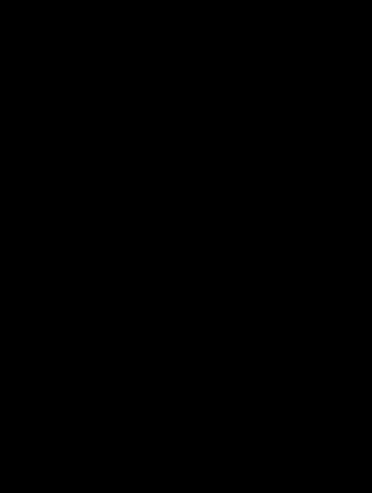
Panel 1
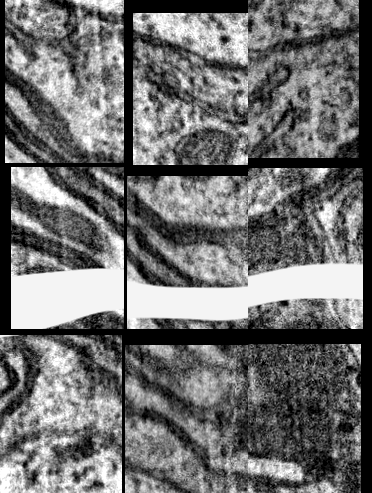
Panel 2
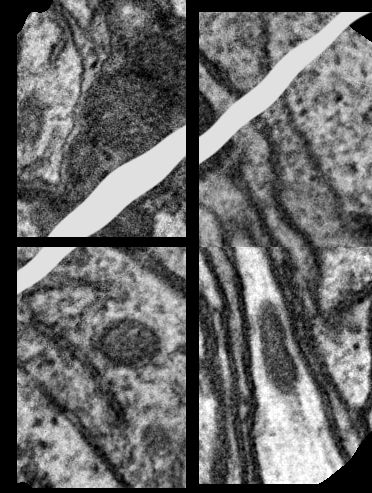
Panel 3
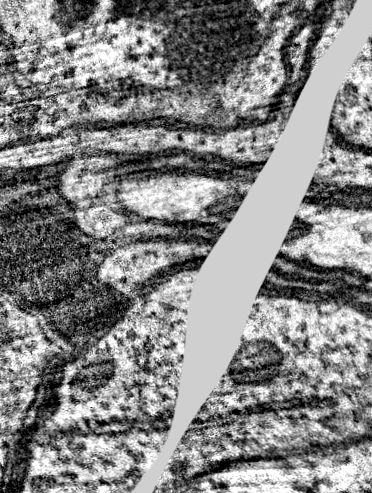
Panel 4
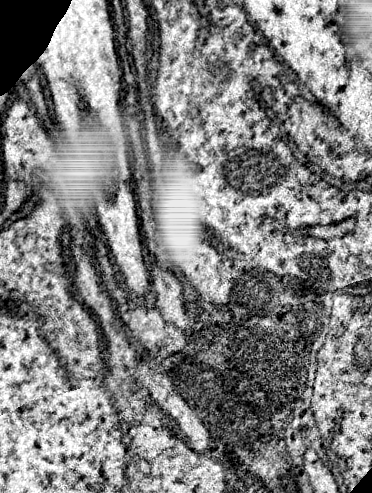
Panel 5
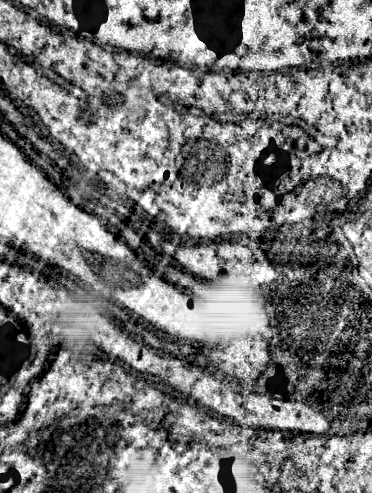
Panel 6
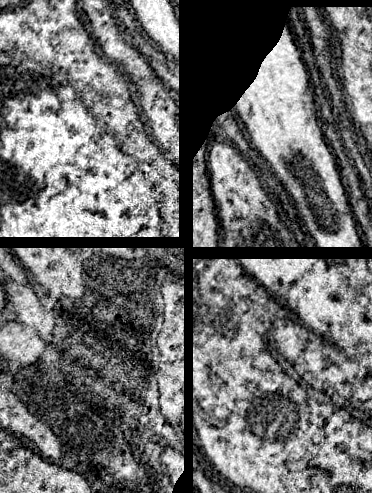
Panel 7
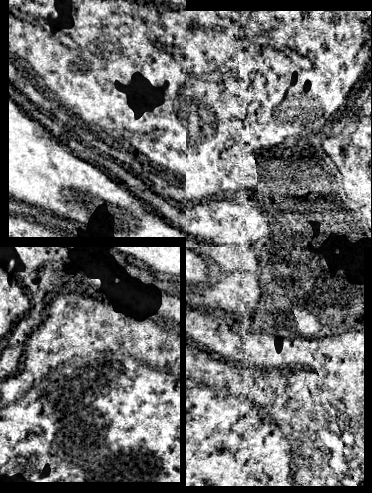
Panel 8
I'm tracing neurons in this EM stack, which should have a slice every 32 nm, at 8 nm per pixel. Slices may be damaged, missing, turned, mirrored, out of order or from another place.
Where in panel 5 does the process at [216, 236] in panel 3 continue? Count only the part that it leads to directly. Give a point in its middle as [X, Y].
[170, 294]

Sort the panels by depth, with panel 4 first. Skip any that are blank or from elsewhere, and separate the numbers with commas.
4, 6, 8, 7, 3, 5, 2

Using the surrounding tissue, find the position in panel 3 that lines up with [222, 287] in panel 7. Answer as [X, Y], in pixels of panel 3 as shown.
[152, 474]

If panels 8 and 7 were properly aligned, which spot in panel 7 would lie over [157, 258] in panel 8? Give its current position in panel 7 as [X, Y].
[148, 19]

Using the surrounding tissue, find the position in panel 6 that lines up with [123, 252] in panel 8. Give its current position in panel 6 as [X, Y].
[130, 308]

